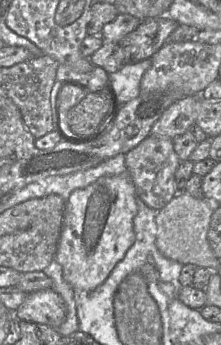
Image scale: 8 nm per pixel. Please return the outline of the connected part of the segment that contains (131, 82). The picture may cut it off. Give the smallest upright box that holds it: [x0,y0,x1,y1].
[109,59,151,105]

